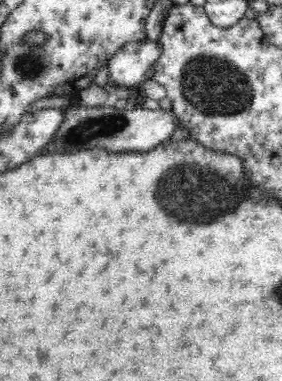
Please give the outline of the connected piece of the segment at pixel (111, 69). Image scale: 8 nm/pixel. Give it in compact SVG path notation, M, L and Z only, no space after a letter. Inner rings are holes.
M129 42L115 52L107 63L108 80L120 87L138 87L147 69L159 57L157 42Z

